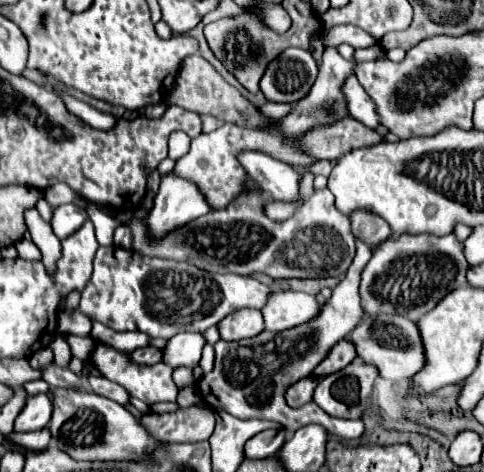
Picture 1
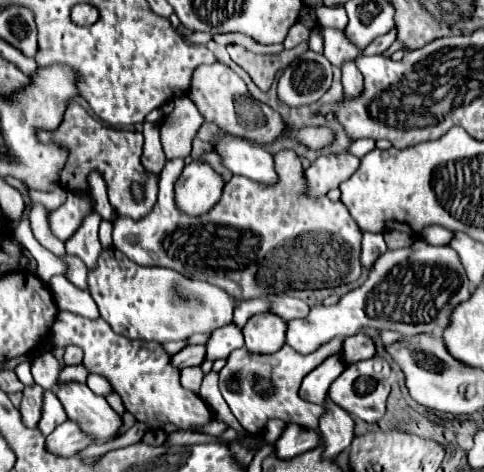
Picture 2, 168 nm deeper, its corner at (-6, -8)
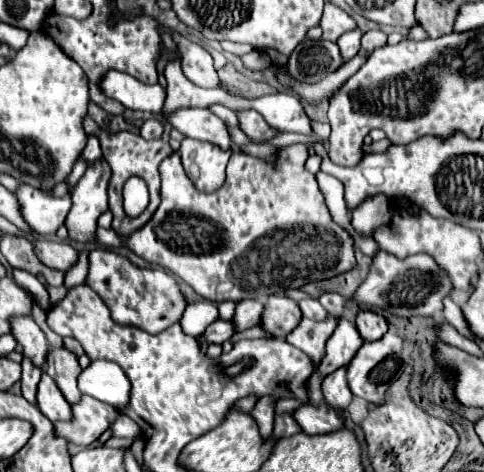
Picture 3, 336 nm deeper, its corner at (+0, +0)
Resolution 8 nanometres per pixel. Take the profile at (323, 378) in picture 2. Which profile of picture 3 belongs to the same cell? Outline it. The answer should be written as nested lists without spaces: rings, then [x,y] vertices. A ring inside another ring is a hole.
[[[339,318],[339,324],[333,332],[333,336],[327,340],[327,354],[325,360],[321,360],[321,368],[317,368],[317,374],[331,374],[337,368],[349,364],[349,360],[355,356],[357,348],[361,348],[363,338],[355,326],[355,322]]]

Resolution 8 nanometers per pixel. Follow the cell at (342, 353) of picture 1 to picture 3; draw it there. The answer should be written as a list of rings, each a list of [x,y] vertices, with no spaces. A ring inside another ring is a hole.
[[[363,310],[357,314],[357,328],[359,328],[363,340],[377,340],[389,330],[389,324],[387,324],[385,316],[371,312],[371,310]]]

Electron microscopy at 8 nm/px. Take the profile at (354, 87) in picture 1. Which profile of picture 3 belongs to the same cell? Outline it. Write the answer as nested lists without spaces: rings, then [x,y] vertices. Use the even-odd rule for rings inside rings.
[[[355,28],[355,30],[345,32],[345,34],[337,40],[337,44],[339,44],[339,48],[341,48],[341,56],[343,56],[343,60],[345,60],[345,62],[347,62],[347,60],[351,60],[351,58],[359,52],[361,36],[363,36],[363,32],[361,32],[359,28]]]

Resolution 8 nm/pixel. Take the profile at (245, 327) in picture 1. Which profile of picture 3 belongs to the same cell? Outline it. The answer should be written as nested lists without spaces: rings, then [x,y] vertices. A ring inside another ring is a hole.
[[[277,292],[277,296],[269,296],[265,302],[265,316],[263,316],[263,326],[277,338],[285,338],[289,330],[293,330],[301,322],[301,308],[299,304]]]

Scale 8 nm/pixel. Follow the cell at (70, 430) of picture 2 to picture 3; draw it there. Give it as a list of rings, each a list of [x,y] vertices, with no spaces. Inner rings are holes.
[[[81,396],[81,400],[73,404],[73,414],[75,418],[71,422],[55,422],[55,432],[81,446],[95,442],[119,416],[115,408],[109,408],[109,404],[101,404],[91,396]]]

